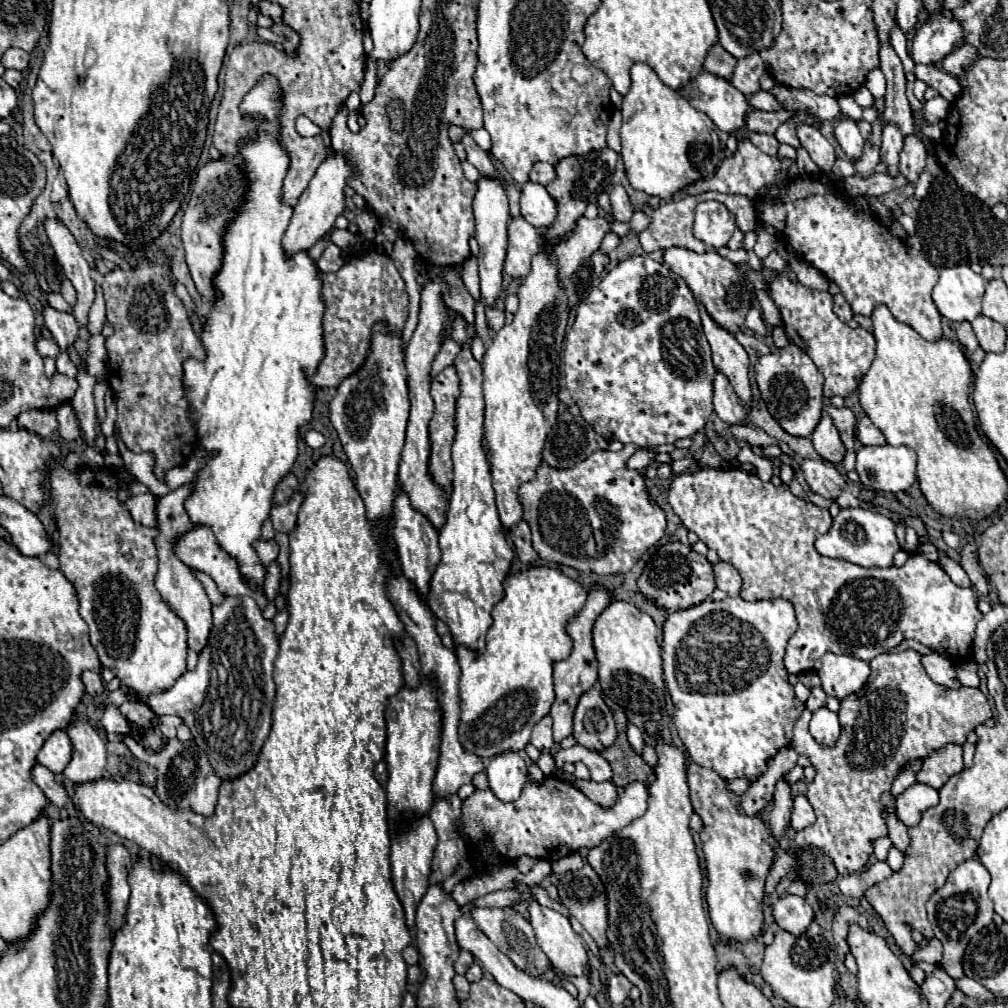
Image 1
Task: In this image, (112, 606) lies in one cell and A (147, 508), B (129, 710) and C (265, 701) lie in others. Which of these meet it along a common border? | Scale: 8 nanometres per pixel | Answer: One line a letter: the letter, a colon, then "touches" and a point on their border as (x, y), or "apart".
A: touches (133, 518)
B: touches (136, 701)
C: touches (169, 688)

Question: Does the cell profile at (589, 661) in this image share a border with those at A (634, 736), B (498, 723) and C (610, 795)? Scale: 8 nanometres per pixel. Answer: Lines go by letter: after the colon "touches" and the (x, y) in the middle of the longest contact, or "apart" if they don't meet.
A: apart
B: touches (568, 655)
C: apart

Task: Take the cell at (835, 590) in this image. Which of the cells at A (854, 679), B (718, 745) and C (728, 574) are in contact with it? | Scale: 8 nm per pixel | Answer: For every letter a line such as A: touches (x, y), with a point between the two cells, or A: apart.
A: touches (841, 653)
B: touches (795, 617)
C: touches (738, 572)

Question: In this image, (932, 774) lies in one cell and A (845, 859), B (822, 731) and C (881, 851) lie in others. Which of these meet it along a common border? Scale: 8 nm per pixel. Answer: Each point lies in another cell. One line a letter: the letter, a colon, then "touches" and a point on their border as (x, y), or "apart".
A: touches (941, 748)
B: apart
C: apart

